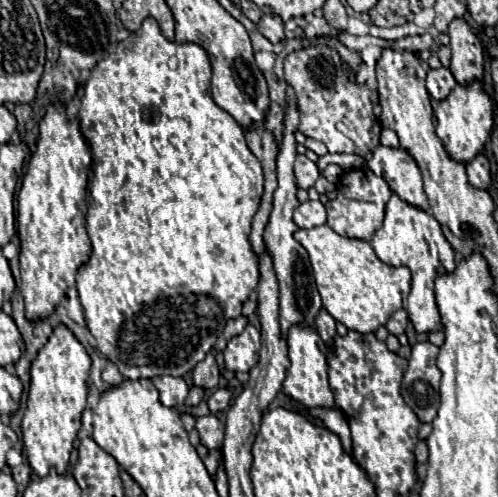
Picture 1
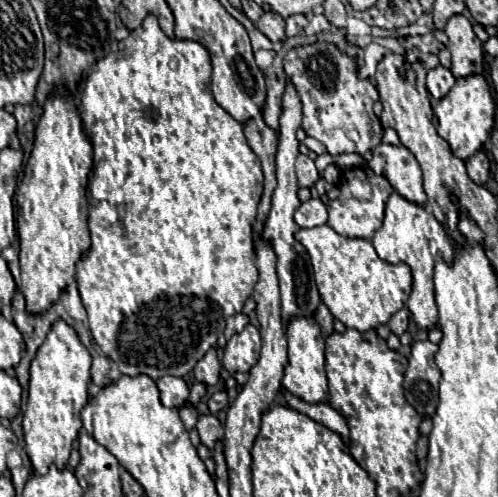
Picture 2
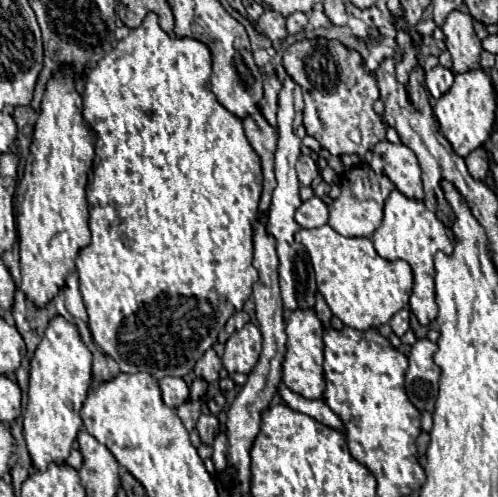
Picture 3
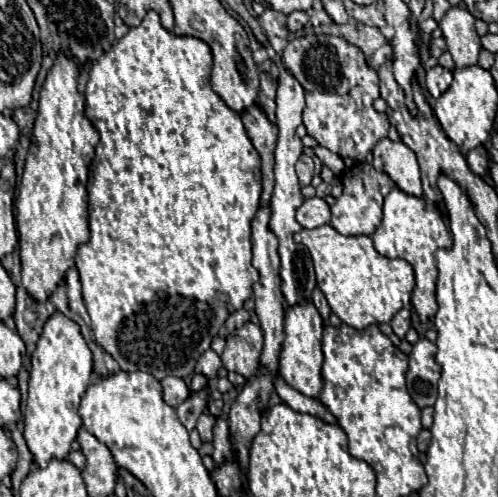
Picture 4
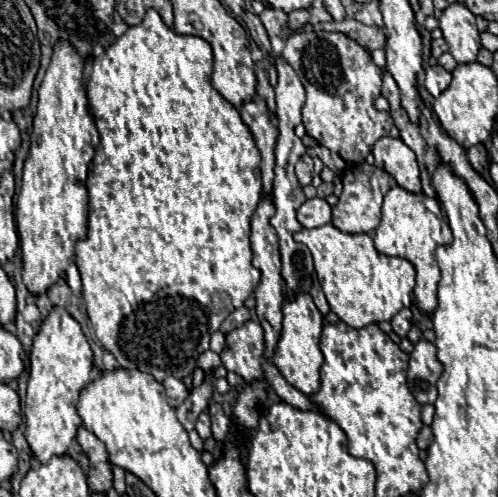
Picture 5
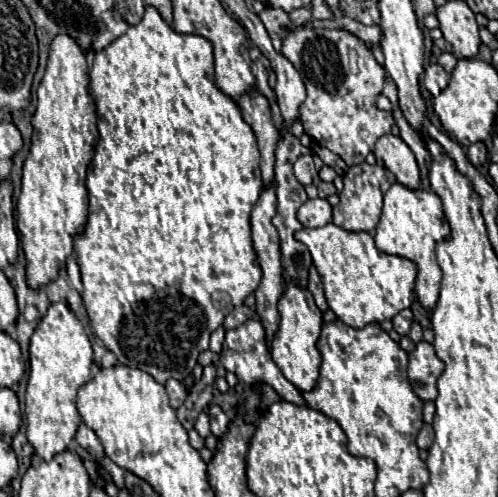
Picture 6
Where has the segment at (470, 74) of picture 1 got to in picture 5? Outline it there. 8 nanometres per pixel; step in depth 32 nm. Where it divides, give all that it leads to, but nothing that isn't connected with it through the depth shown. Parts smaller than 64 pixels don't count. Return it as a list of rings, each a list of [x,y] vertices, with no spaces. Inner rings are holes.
[[[456,2],[442,12],[442,18],[438,22],[456,64],[476,62],[480,50],[480,34],[476,30],[472,12],[468,12],[464,4]]]

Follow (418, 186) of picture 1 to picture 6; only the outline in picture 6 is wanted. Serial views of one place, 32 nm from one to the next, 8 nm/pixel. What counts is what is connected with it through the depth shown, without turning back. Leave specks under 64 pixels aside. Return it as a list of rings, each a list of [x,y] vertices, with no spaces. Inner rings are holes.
[[[392,134],[378,138],[374,146],[374,156],[376,156],[376,162],[388,168],[402,186],[410,190],[420,188],[420,172],[418,172],[414,152],[406,146],[402,138]]]

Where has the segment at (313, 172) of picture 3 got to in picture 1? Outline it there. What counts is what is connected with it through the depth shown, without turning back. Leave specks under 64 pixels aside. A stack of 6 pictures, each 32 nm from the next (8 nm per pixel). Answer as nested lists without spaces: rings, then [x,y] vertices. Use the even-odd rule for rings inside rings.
[[[298,154],[296,162],[294,162],[294,176],[296,176],[298,188],[308,190],[308,188],[314,186],[316,178],[320,176],[320,170],[318,170],[318,166],[312,160],[308,160],[306,156]]]

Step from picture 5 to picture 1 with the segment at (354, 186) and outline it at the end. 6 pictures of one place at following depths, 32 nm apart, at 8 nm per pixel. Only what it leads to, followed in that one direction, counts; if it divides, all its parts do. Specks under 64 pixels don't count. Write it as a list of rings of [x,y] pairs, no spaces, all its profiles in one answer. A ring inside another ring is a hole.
[[[370,170],[344,172],[340,182],[342,184],[338,184],[338,196],[326,204],[328,226],[342,236],[370,240],[384,220],[384,206],[388,198],[392,196],[392,190],[388,188],[388,184],[382,178],[374,176]]]

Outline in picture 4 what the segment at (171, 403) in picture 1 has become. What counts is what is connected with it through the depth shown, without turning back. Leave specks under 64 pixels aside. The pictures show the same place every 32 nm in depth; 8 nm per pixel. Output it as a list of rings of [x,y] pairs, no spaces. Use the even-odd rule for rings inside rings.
[[[166,376],[164,380],[160,380],[160,384],[162,384],[162,390],[164,390],[164,402],[172,408],[180,406],[190,396],[190,390],[188,390],[188,386],[184,384],[182,378]]]

